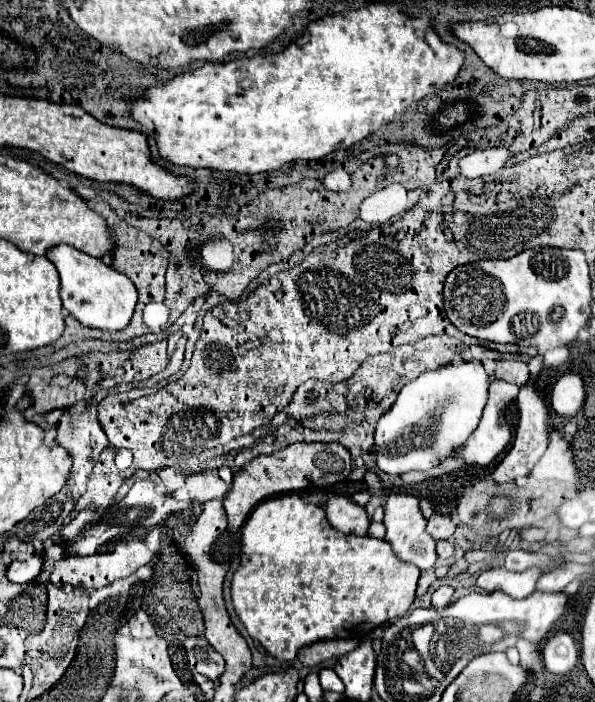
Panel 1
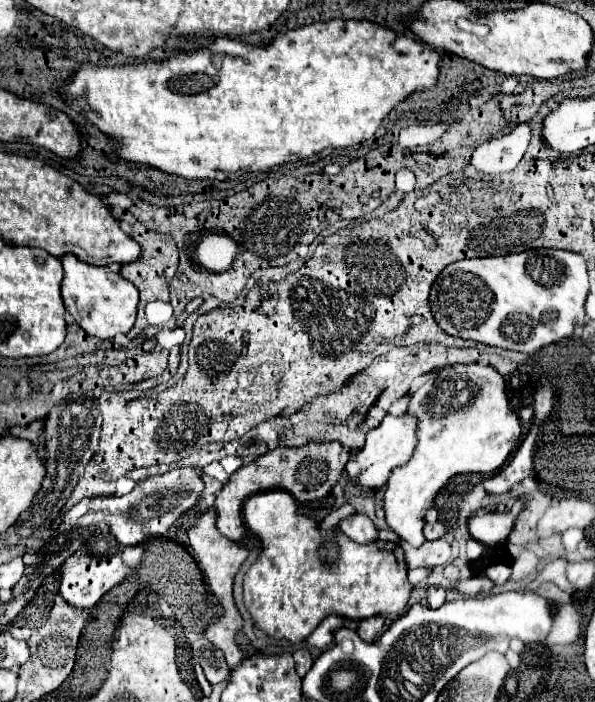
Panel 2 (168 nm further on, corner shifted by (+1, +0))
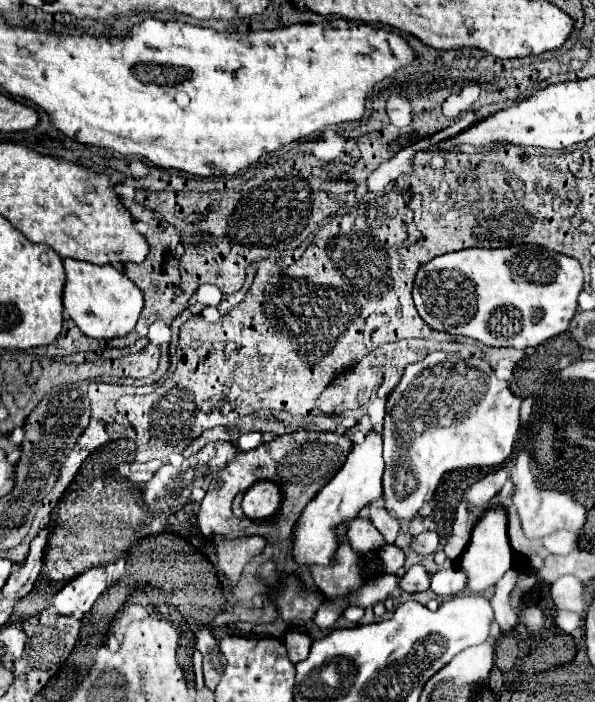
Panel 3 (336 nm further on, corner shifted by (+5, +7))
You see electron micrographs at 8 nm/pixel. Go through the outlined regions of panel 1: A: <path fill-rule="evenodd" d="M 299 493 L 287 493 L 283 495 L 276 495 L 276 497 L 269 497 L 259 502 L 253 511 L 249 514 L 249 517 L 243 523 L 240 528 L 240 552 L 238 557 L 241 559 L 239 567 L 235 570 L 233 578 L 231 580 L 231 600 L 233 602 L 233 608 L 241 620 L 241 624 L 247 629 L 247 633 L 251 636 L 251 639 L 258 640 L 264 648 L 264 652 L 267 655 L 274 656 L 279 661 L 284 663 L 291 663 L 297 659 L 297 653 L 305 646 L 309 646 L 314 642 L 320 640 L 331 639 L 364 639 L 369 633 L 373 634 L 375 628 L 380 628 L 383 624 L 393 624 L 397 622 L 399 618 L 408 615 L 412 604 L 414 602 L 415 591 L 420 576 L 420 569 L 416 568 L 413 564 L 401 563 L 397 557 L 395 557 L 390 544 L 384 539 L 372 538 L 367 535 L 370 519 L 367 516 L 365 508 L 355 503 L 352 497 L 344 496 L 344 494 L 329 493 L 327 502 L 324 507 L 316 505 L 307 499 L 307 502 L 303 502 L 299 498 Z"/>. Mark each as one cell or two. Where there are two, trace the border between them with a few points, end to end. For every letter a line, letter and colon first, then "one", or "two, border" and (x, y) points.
A: two, border (324, 507), (326, 519), (338, 531), (366, 535)

